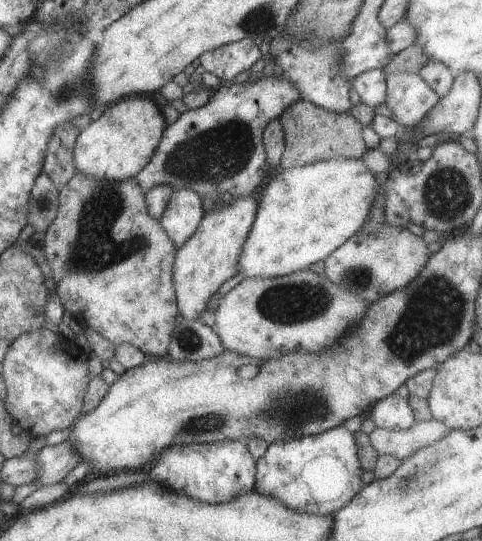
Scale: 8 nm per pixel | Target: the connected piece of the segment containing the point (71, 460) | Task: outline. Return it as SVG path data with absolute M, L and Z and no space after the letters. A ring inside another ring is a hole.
M69 439L59 444L45 446L38 451L37 459L41 469L36 482L44 486L63 482L67 473L82 461L80 453Z

